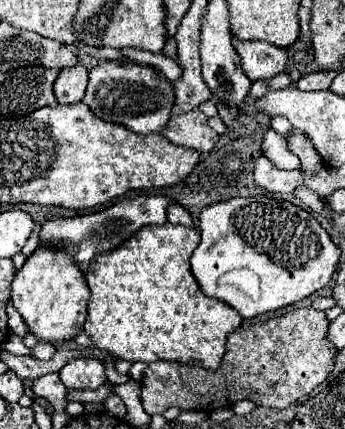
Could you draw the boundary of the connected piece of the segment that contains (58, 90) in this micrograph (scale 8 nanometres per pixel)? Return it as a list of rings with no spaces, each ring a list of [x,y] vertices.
[[[77,62],[75,68],[63,68],[59,78],[55,80],[55,98],[59,104],[81,102],[87,88],[87,68]]]

